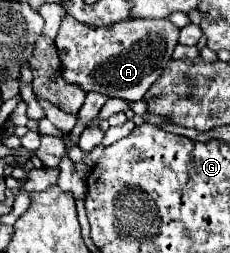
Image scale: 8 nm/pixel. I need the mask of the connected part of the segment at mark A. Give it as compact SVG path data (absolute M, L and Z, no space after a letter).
M65 16L55 38L59 50L63 78L67 84L77 84L85 94L99 92L107 98L137 102L149 86L161 76L165 64L177 46L179 28L169 20L137 20L127 18L113 26L87 26L71 16Z

